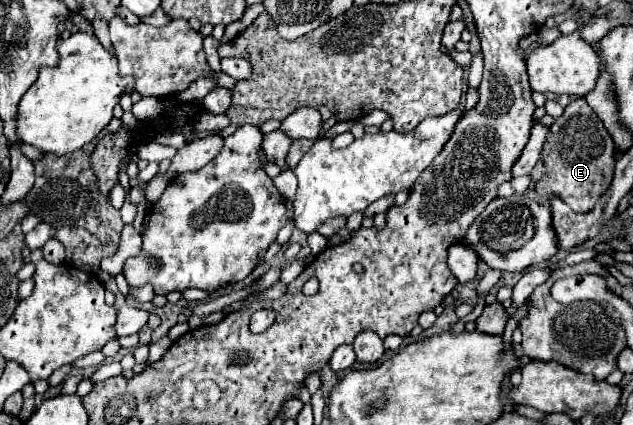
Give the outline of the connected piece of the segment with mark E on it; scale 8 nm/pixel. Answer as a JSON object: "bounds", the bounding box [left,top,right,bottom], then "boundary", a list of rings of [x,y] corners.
{"bounds":[534,97,614,213],"boundary":[[[584,97],[570,101],[560,117],[548,127],[548,139],[542,147],[542,165],[544,175],[542,183],[534,185],[536,195],[540,197],[560,197],[566,205],[570,205],[576,213],[588,213],[600,195],[608,189],[614,175],[614,141],[600,117],[590,109]]]}

